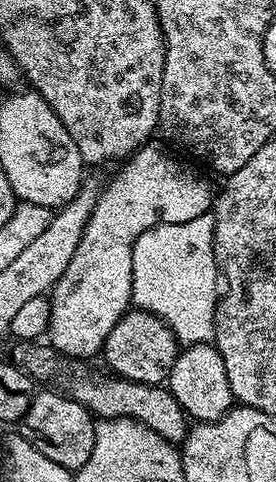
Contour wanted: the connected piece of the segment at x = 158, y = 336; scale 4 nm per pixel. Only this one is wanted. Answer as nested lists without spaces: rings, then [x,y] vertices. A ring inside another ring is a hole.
[[[130,309],[108,334],[100,355],[106,358],[113,374],[119,379],[131,379],[134,383],[162,385],[169,380],[170,370],[180,350],[178,338],[169,325],[151,311]]]

